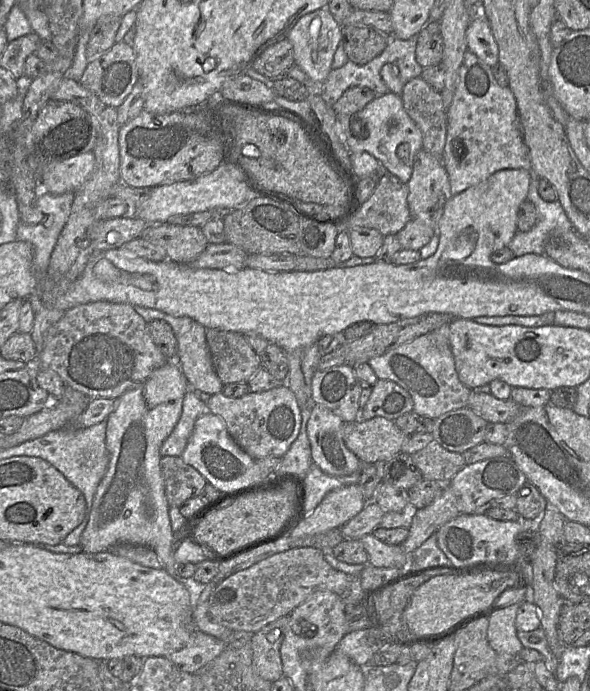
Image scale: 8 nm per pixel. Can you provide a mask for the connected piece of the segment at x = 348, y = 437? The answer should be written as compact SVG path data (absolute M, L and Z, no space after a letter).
M383 417L350 422L343 427L346 447L362 464L386 462L401 452L406 438L393 421Z

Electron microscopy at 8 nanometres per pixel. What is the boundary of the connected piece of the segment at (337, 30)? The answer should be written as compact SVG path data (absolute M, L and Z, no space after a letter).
M327 8L300 17L286 37L293 46L295 65L301 68L315 85L321 85L332 70L334 54L342 41L342 25Z

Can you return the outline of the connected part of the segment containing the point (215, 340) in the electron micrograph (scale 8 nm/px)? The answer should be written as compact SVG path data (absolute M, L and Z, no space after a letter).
M206 329L206 341L213 368L223 385L248 383L249 379L260 367L258 354L251 348L241 333L220 329Z

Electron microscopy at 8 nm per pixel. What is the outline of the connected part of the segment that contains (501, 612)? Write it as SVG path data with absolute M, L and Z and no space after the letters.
M519 604L497 608L488 617L488 641L498 654L519 655L524 647L517 634L518 608Z

